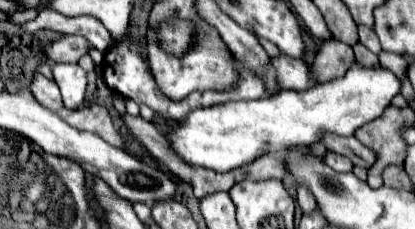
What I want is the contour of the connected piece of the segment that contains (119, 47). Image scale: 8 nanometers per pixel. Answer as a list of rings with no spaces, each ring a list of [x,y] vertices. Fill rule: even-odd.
[[[124,40],[124,42],[114,42],[114,44],[108,48],[108,52],[106,52],[106,56],[104,56],[104,62],[102,62],[104,82],[106,82],[114,92],[118,92],[118,94],[122,94],[122,96],[126,96],[126,98],[132,98],[132,100],[138,102],[138,104],[142,104],[142,102],[148,104],[154,112],[158,112],[158,114],[160,114],[162,118],[166,118],[166,120],[180,120],[180,118],[186,116],[186,112],[188,112],[190,108],[212,106],[212,104],[222,102],[222,94],[216,94],[216,92],[202,92],[202,94],[194,92],[194,94],[190,94],[188,98],[184,98],[182,102],[170,102],[170,100],[158,90],[152,74],[146,70],[146,64],[144,64],[142,56],[144,56],[144,48],[140,48],[138,44],[130,44],[130,42],[126,42],[126,40]]]

